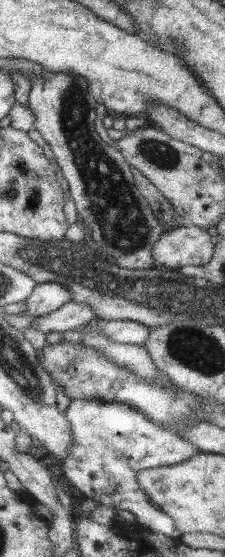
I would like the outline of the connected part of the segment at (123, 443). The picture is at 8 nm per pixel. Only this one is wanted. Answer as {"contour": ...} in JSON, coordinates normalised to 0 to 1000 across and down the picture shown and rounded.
{"contour":[[[320,720],[289,738],[320,768],[320,790],[298,819],[271,828],[271,847],[311,871],[373,892],[436,907],[564,916],[600,926],[600,939],[662,953],[716,957],[773,968],[800,962],[769,932],[667,903],[618,874],[622,844],[707,837],[760,837],[840,824],[889,811],[849,794],[796,788],[773,774],[671,759],[618,738],[529,724],[436,720]]]}

